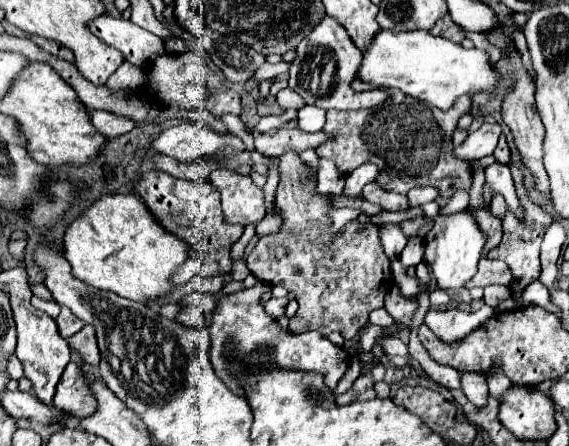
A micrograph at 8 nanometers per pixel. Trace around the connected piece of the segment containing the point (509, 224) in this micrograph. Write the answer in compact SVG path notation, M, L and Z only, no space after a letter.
M509 166L511 170L511 176L513 176L513 182L515 182L515 190L517 190L517 196L519 196L519 202L521 206L525 208L525 218L517 218L513 214L511 208L507 208L501 224L503 224L503 240L497 248L493 248L489 252L489 258L499 258L503 260L511 272L513 272L513 294L519 294L531 280L535 280L541 272L541 264L539 264L539 246L541 246L541 240L543 240L543 234L547 230L547 226L551 224L551 216L535 202L529 200L529 194L527 194L527 188L523 184L523 172L517 168L517 166Z

